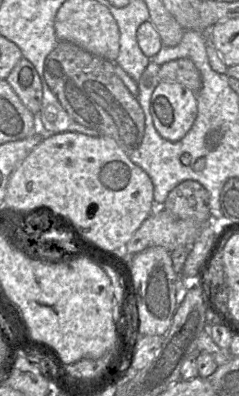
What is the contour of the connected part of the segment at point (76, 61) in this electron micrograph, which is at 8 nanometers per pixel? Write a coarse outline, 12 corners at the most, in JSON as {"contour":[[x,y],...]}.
{"contour":[[66,41],[44,77],[68,115],[128,155],[145,116],[114,62]]}

